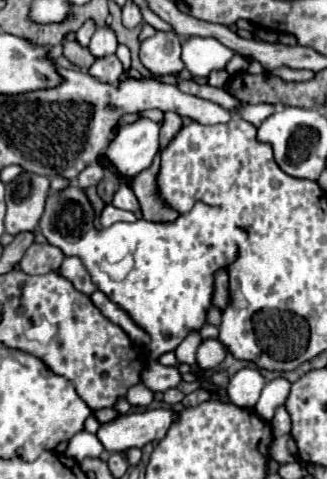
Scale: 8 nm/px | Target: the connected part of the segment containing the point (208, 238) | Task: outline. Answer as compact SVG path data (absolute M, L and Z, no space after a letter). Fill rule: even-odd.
M74 183L62 191L50 191L38 231L46 237L46 243L58 247L64 257L80 257L96 287L122 307L136 325L150 333L150 359L174 351L188 331L198 331L204 325L206 311L212 305L214 273L236 259L238 245L246 241L246 233L230 225L220 207L210 207L206 203L196 203L190 213L180 215L174 223L138 219L134 223L116 223L104 231L96 231L92 219L86 215L82 217L82 199L86 199L86 193L74 187ZM128 253L134 257L134 269L124 281L114 283L100 271L102 259L120 261Z

